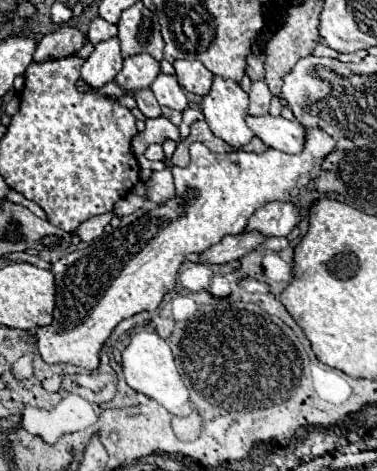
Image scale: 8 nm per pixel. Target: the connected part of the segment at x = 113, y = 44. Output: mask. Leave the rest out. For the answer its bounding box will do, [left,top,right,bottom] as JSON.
[80,37,124,87]

